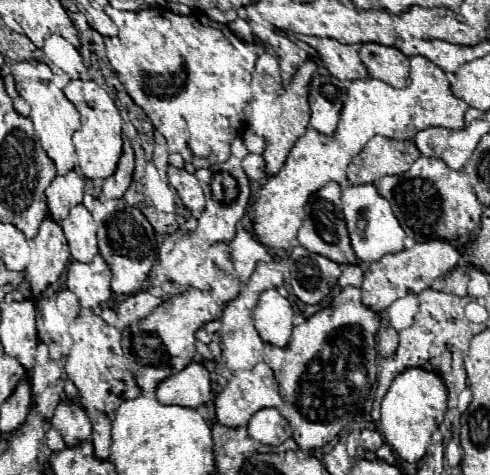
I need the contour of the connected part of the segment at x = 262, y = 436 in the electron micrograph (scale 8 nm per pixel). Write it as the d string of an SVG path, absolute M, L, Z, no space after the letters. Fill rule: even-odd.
M262 408L248 420L248 434L254 442L278 446L292 436L288 422L274 408Z

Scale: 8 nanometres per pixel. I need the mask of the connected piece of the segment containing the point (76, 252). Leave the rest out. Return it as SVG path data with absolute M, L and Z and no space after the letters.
M84 206L72 208L68 218L60 222L60 226L68 240L72 260L90 262L98 254L98 246L96 246L98 224L92 220L90 212Z

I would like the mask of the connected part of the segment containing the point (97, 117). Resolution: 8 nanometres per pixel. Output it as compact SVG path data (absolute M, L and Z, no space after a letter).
M92 80L68 82L68 86L64 88L64 96L68 98L68 102L72 102L72 106L76 106L76 110L82 116L82 128L74 134L74 146L76 146L76 154L78 154L80 172L88 180L110 178L114 174L116 164L122 154L122 118L114 106L112 98L100 84L96 84Z

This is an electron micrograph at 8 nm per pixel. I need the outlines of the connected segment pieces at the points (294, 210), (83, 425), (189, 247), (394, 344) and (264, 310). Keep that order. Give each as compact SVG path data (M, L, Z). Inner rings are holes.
M414 56L410 60L408 88L396 90L374 78L362 78L350 82L336 132L324 136L312 130L312 126L308 126L306 134L294 144L280 172L272 176L258 190L258 198L252 206L258 218L254 224L254 232L270 248L276 250L290 248L298 228L302 226L304 204L308 202L308 194L315 194L316 190L320 190L328 182L338 182L338 184L346 182L348 164L372 136L380 134L396 140L412 140L416 132L430 126L460 130L464 126L462 118L466 108L468 106L462 100L454 98L450 92L450 74L422 56Z
M66 400L56 408L52 424L60 430L66 446L78 446L80 442L88 442L92 436L90 418L74 400Z
M234 140L232 146L230 146L230 158L222 164L216 164L216 166L210 166L206 170L196 170L196 178L200 180L202 184L202 190L204 190L204 196L206 196L206 208L204 212L200 214L198 218L198 228L194 232L186 232L186 230L176 230L172 234L166 236L164 244L160 246L160 252L158 252L157 260L152 267L152 273L150 272L150 279L155 286L160 286L164 278L170 278L182 286L194 286L194 288L200 288L200 290L208 290L208 284L200 278L198 274L198 266L202 264L202 260L206 258L206 250L216 244L216 242L228 242L234 238L236 234L236 228L238 224L242 222L244 218L244 212L246 212L246 206L250 202L250 188L248 188L248 178L244 176L242 172L242 160L244 156L248 154L246 146L242 144L242 140ZM218 172L228 172L234 180L236 180L236 188L226 188L226 190L214 190L210 188L210 182L212 178L218 174Z
M392 326L384 328L380 334L378 334L378 346L380 346L380 356L382 358L390 358L396 348L398 348L398 334Z
M266 290L254 310L256 330L270 346L286 348L294 328L294 310L278 290Z

